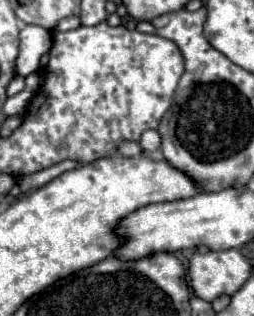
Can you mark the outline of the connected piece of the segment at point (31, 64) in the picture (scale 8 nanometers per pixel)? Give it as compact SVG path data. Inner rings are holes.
M25 25L19 35L19 57L17 57L17 73L27 77L39 69L39 59L53 45L51 31L39 25Z

